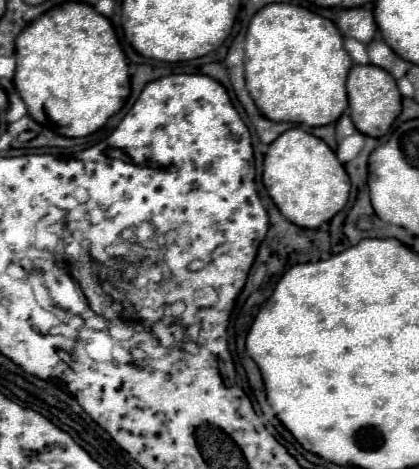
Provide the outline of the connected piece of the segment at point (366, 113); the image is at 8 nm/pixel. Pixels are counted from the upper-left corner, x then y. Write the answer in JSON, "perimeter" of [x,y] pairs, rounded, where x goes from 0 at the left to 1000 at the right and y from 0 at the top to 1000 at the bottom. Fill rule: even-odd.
{"perimeter":[[[845,139],[831,160],[831,215],[835,215],[835,249],[850,275],[883,292],[912,292],[926,284],[931,267],[950,249],[959,232],[959,207],[945,186],[945,168],[926,160],[926,151],[897,139]]]}

